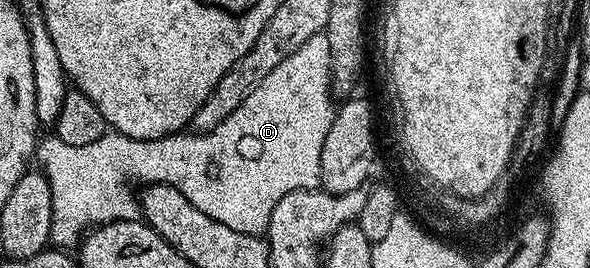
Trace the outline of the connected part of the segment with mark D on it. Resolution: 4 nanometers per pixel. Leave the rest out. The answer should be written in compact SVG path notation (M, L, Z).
M322 33L311 37L289 57L279 61L279 65L275 65L275 69L271 69L271 73L267 73L267 77L263 77L263 81L238 105L235 113L210 131L194 135L166 135L164 139L132 139L126 135L106 133L91 145L67 145L56 137L42 138L37 144L35 159L41 162L40 170L51 185L53 220L50 244L57 249L69 249L73 242L74 246L86 234L87 229L103 223L137 219L139 199L135 191L133 195L133 187L129 184L132 179L138 179L141 185L170 183L183 193L183 197L187 197L187 201L191 201L191 205L195 205L195 209L227 225L227 229L261 235L269 225L269 216L263 212L280 196L321 187L323 141L335 114L332 86L331 49Z

